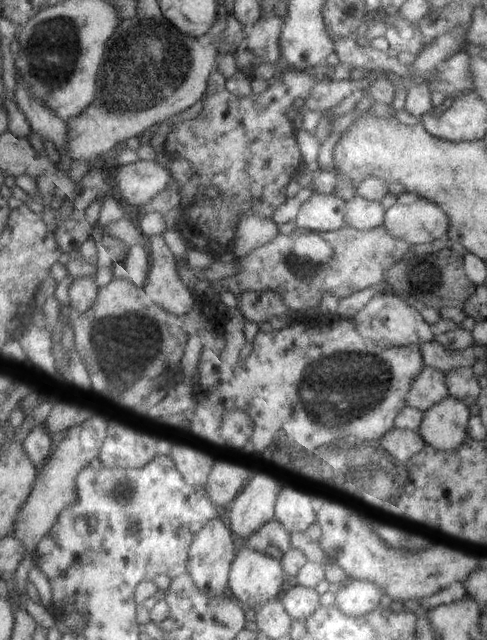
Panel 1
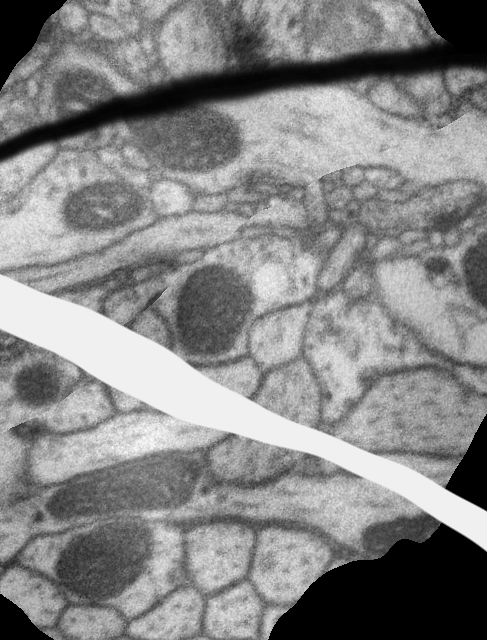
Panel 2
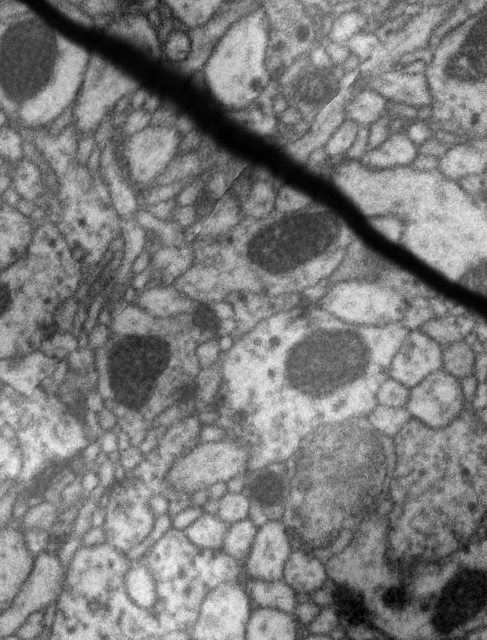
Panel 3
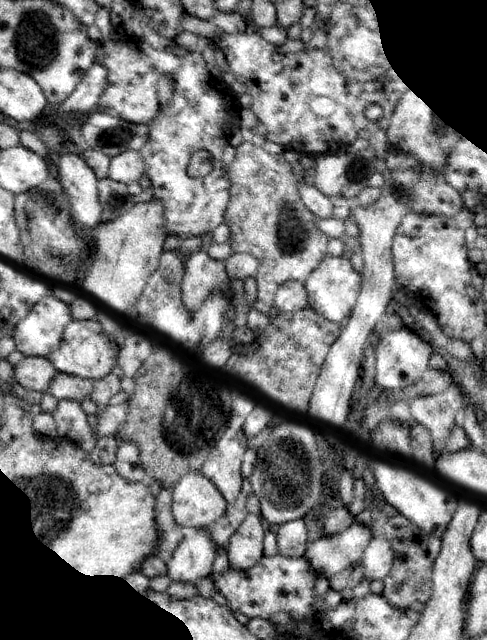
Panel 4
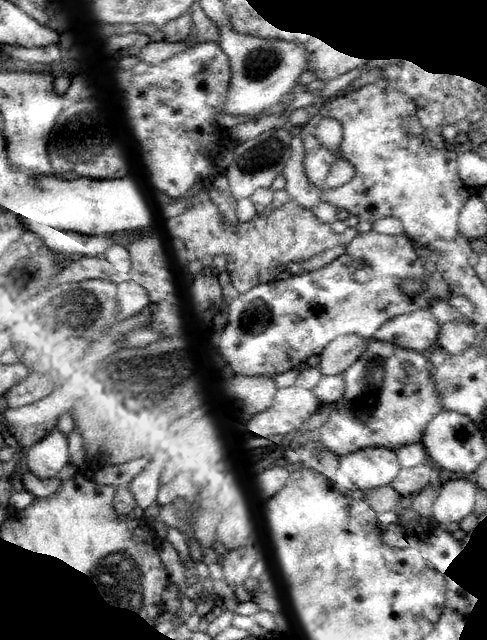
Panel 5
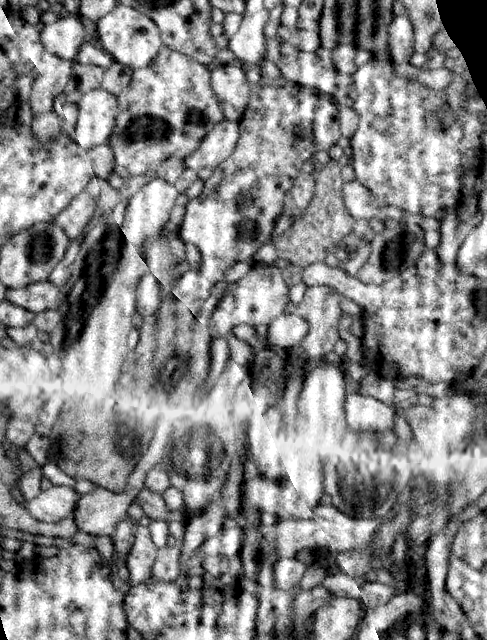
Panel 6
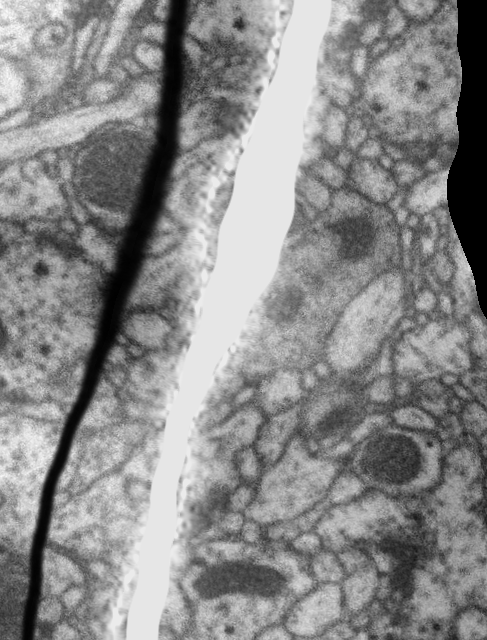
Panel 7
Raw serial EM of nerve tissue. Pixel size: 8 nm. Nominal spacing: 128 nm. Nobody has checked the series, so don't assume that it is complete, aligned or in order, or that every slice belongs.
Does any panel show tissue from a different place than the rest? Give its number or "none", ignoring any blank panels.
2

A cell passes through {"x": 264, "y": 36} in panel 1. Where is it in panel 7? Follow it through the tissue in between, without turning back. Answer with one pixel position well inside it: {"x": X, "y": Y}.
{"x": 129, "y": 183}

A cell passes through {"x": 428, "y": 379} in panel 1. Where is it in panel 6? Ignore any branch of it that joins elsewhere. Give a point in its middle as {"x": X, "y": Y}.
{"x": 41, "y": 296}

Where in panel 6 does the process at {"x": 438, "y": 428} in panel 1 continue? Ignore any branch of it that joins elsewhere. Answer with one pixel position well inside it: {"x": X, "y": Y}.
{"x": 30, "y": 255}

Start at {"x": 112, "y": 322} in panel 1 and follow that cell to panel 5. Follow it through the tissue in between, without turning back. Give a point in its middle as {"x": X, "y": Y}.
{"x": 257, "y": 250}

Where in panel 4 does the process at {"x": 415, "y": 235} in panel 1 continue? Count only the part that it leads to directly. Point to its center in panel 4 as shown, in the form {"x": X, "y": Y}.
{"x": 195, "y": 501}

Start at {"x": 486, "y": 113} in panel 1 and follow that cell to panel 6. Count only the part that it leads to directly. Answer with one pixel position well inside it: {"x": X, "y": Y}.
{"x": 139, "y": 564}

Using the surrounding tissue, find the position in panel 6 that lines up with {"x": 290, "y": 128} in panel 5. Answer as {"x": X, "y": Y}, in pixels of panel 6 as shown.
{"x": 432, "y": 225}

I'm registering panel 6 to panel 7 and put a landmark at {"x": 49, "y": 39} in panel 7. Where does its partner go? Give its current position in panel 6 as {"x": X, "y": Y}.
{"x": 464, "y": 585}

